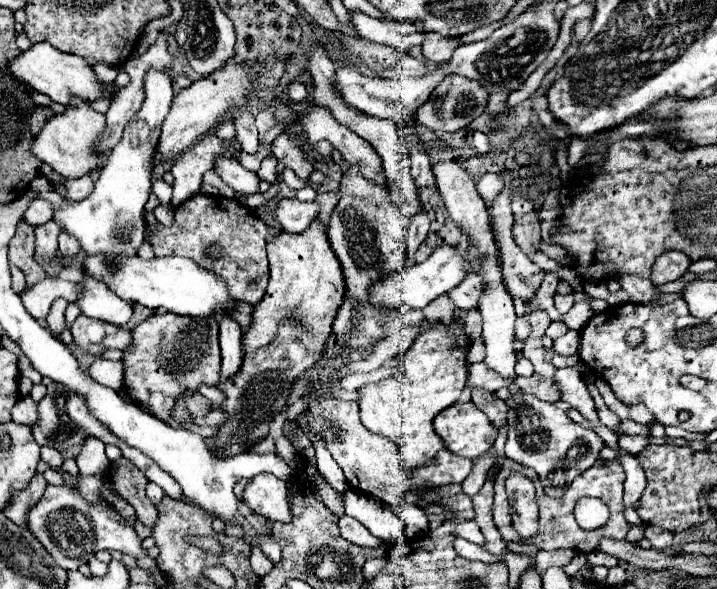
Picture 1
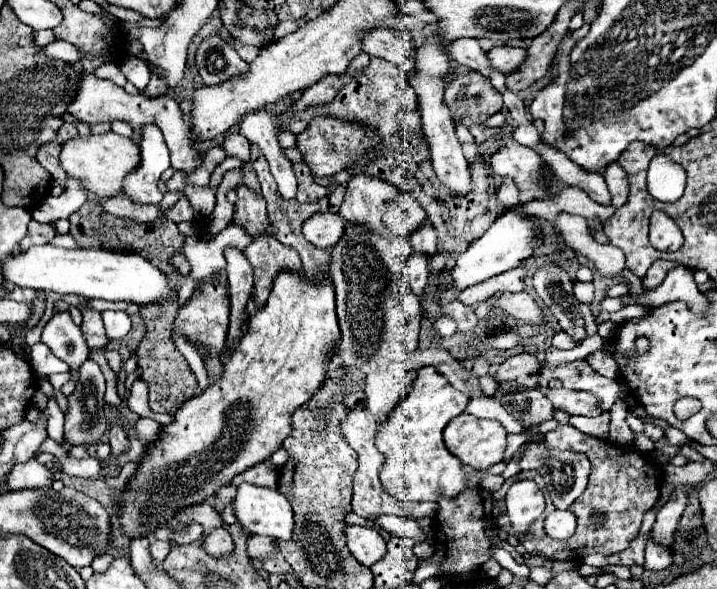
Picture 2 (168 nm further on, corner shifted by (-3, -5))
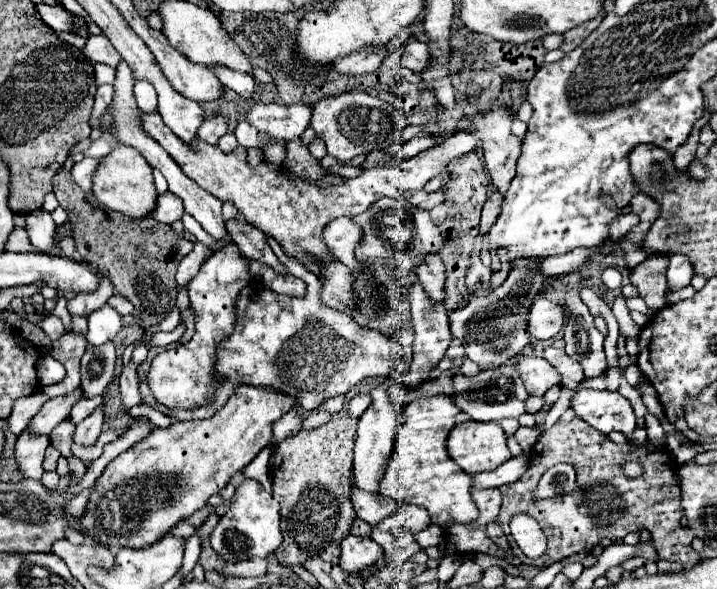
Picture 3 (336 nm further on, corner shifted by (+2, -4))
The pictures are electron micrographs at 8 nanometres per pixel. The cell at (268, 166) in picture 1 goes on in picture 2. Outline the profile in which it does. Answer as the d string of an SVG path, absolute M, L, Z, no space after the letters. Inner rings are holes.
M294 163L293 171L297 177L298 189L296 200L300 203L313 203L319 201L321 197L329 195L327 187L316 184L311 175L311 169L305 163Z

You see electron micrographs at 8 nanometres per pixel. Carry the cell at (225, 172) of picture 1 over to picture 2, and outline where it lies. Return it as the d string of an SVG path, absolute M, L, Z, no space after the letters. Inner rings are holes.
M241 185L235 191L237 191L237 203L235 203L233 223L241 225L253 239L261 237L269 225L263 197L251 193L251 189L243 189Z

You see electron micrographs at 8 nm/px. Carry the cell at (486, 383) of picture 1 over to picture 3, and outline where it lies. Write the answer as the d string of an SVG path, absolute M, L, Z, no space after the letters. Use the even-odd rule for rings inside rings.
M520 354L516 368L527 392L532 396L544 396L548 388L560 384L560 374L544 358L532 358Z

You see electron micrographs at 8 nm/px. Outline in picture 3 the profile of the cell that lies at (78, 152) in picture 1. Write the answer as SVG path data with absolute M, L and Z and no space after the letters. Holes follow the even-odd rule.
M118 144L108 156L104 156L98 164L98 168L92 174L92 192L100 204L104 204L110 210L118 210L126 216L144 218L154 210L156 202L156 188L152 178L150 164L140 156L138 150Z

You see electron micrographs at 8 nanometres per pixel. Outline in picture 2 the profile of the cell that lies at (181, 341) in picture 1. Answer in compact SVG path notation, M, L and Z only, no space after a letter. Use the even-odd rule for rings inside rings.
M221 273L211 275L211 279L217 279L219 283L207 281L207 283L203 283L203 285L193 293L193 297L189 299L189 303L179 309L179 315L177 315L177 319L175 319L173 331L185 335L189 341L195 341L195 343L199 343L199 345L207 345L207 347L211 349L211 357L205 357L203 361L205 361L205 369L207 369L209 377L211 377L211 379L217 379L219 373L223 371L223 363L219 361L219 351L225 347L227 329L229 329L229 311L231 311L231 305L229 305L227 279L225 279Z

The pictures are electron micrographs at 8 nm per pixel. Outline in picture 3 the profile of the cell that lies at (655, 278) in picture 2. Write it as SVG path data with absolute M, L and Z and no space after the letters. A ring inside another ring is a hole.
M652 254L630 274L630 282L638 288L640 298L648 304L650 310L666 306L666 268L668 256Z

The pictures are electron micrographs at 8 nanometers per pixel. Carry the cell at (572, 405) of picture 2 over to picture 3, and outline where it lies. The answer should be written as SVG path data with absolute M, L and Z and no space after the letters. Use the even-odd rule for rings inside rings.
M582 388L572 396L570 408L602 434L618 430L628 436L636 430L634 410L618 392Z

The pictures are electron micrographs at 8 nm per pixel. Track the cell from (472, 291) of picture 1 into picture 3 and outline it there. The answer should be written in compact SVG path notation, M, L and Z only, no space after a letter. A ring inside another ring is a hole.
M536 298L530 306L528 316L528 334L536 340L550 340L562 330L564 322L564 308L544 298Z

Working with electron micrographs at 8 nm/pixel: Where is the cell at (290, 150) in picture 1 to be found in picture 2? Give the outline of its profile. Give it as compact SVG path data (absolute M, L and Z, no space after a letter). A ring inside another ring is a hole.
M315 117L309 127L297 137L297 149L303 153L305 163L311 167L313 175L325 177L335 175L341 169L351 167L363 153L379 145L379 133L375 129L369 129L365 123L359 121L345 121L339 117Z

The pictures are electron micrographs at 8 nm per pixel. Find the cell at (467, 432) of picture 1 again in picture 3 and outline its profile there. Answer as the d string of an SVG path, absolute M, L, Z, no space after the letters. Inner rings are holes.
M460 422L452 428L446 448L450 458L468 474L496 470L510 460L506 436L498 422Z

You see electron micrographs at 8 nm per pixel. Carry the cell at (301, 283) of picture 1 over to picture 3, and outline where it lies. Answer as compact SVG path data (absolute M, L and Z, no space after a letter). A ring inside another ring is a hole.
M238 384L234 394L214 416L204 420L174 422L168 428L154 428L144 440L130 446L106 466L78 528L84 536L104 546L144 548L154 544L166 536L176 522L192 516L196 510L202 510L212 494L218 494L236 472L244 470L258 456L258 452L272 442L274 422L280 420L290 408L294 408L294 400L290 400L290 396L282 396L282 392Z

